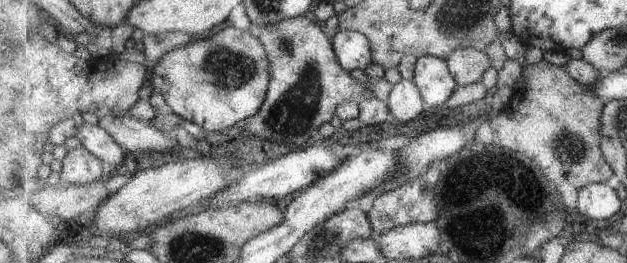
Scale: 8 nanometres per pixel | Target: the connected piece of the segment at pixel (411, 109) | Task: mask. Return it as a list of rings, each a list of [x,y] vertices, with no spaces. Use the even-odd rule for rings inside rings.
[[[402,79],[393,85],[387,98],[390,110],[400,122],[410,122],[426,110],[426,101],[413,80]]]

